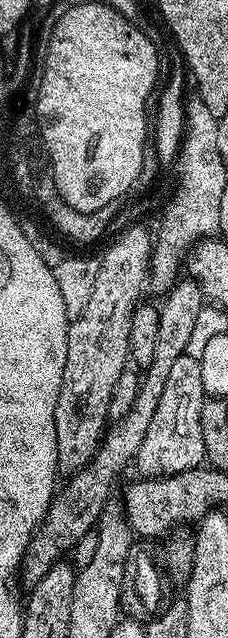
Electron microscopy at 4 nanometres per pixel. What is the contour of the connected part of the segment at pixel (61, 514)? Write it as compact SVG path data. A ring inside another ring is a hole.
M178 280L174 283L173 288L169 290L161 299L158 306L158 323L159 330L156 332L156 348L152 355L152 364L145 367L144 373L141 375L138 391L136 392L136 400L132 400L132 408L128 408L128 412L124 416L120 416L120 420L107 425L101 444L94 454L94 458L90 461L90 465L85 470L79 470L77 474L69 475L65 479L66 482L61 483L60 489L55 493L54 499L50 502L48 512L42 517L40 525L34 527L34 535L30 538L28 548L22 557L22 565L20 567L20 582L23 587L29 588L37 584L44 572L48 572L48 568L52 567L63 556L69 555L73 548L86 533L93 531L98 525L98 518L104 512L104 508L112 500L110 494L114 490L114 484L118 480L118 476L126 465L133 463L137 459L140 452L140 444L144 444L144 436L148 433L148 424L152 424L152 416L156 413L156 407L160 404L160 396L164 393L164 387L168 381L172 363L180 360L180 356L185 354L188 340L191 339L192 328L195 327L196 316L204 309L204 295L201 287L193 280Z

